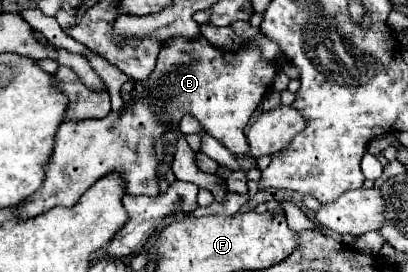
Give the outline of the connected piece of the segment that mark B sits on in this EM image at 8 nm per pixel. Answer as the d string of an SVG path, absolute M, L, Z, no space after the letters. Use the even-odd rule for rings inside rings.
M174 37L166 41L160 49L156 69L150 73L146 81L142 81L142 99L132 99L132 103L124 103L120 111L110 111L104 119L82 119L82 121L64 121L56 133L52 163L46 169L46 183L28 197L20 207L20 217L28 219L38 213L44 213L56 205L72 207L78 199L104 175L116 171L126 181L126 189L130 195L158 195L160 193L160 179L158 179L158 157L154 143L158 137L164 137L170 127L178 127L180 119L188 113L196 117L203 129L212 137L230 147L230 153L238 157L246 157L248 143L244 137L244 127L248 125L252 113L256 111L258 103L272 87L272 81L278 73L278 67L272 61L264 61L260 57L260 49L256 45L248 45L236 51L218 49L208 43L204 37L198 39L184 39Z

